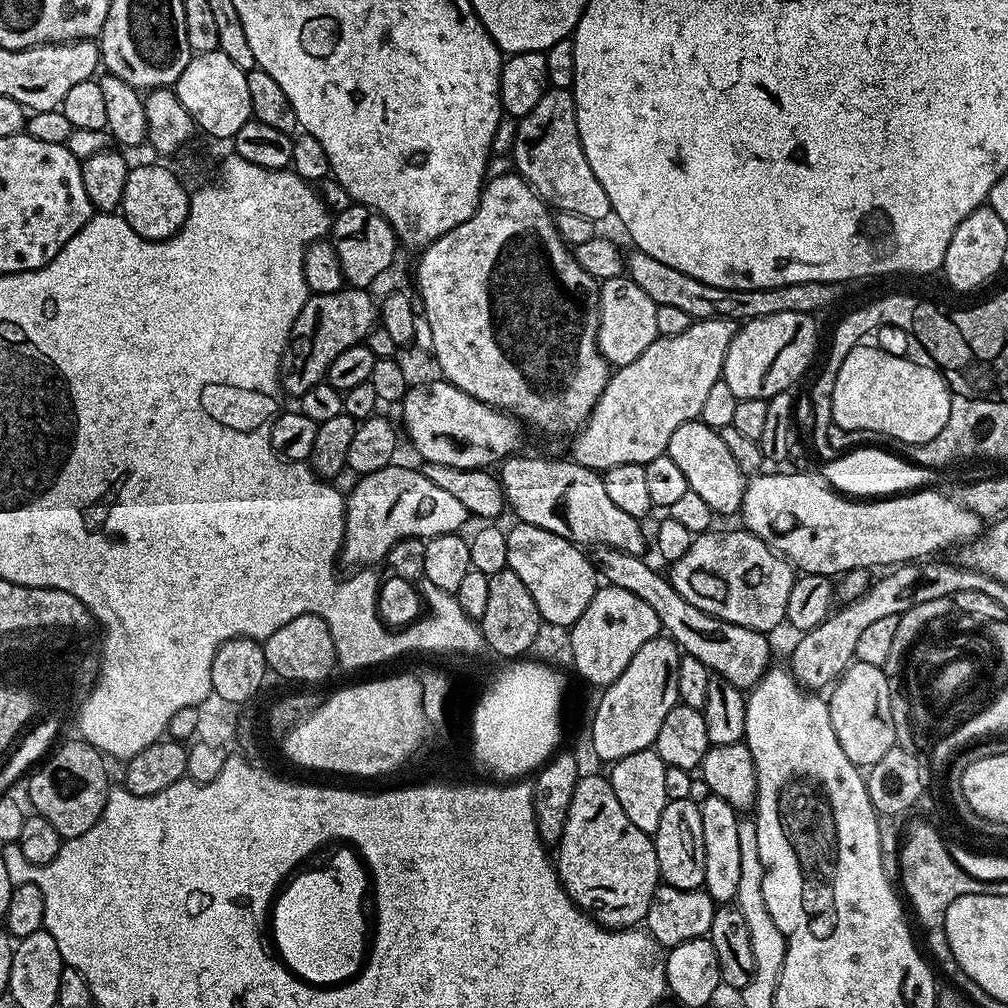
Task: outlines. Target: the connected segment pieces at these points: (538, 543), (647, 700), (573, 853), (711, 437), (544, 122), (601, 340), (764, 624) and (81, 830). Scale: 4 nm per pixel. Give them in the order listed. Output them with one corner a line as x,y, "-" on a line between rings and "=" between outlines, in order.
516,522
513,525
506,532
508,567
522,578
526,590
530,590
530,598
534,598
534,606
538,606
538,614
545,625
571,629
572,624
582,618
582,610
590,606
590,598
594,598
598,587
596,567
571,540
533,524
=
667,635
655,636
634,658
630,658
630,666
622,670
622,674
613,684
603,689
603,696
600,704
591,713
592,722
590,729
593,732
594,751
600,762
615,762
626,758
626,754
638,754
638,750
646,750
655,745
658,738
658,730
662,727
666,714
670,714
672,707
678,703
678,666
682,653
680,647
675,644
=
581,775
574,786
564,833
558,843
560,857
557,855
554,863
560,874
560,885
572,903
577,904
587,916
605,928
635,928
647,921
650,898
654,898
654,890
662,883
656,841
649,833
638,830
630,818
626,818
626,810
622,810
622,805
618,803
611,779
607,775
600,775
=
700,419
682,422
674,434
670,434
667,456
674,458
674,463
682,470
688,483
688,491
699,494
706,506
717,517
735,517
742,506
746,478
742,470
738,470
738,462
730,455
726,442
722,442
717,429
706,426
=
549,87
542,98
538,98
534,110
519,117
517,124
520,125
516,128
516,141
512,144
515,171
549,209
582,214
582,218
597,222
603,222
607,216
613,215
610,198
606,198
602,182
594,178
594,170
590,170
590,162
586,162
578,134
576,100
569,89
=
626,274
603,281
599,289
598,350
609,366
618,369
637,360
658,339
658,325
654,323
657,304
=
716,531
699,533
690,550
686,550
682,558
671,561
670,579
674,590
690,602
690,606
698,606
698,610
714,618
772,634
786,620
786,602
794,579
793,565
750,531
=
83,738
75,739
66,741
62,746
60,744
27,777
30,799
36,807
36,815
46,818
46,822
50,822
50,826
54,826
54,830
58,830
64,840
86,834
86,830
90,830
90,826
100,820
110,791
108,768
100,757
101,749
86,743

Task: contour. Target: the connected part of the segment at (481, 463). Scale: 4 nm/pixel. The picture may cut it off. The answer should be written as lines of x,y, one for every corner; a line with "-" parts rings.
435,378
429,384
416,384
413,383
409,387
407,394
404,395
402,401
402,407
404,407
404,428
402,424
402,432
408,435
410,443
416,447
416,452
421,456
421,461
424,464
437,464
438,466
454,466
455,468
482,468
487,469
488,464
493,466
499,465
501,462
508,459
509,456
513,455
517,451
516,448
520,444
520,428
522,429
521,421
517,420
514,416
509,416
507,412
501,412
499,408
492,408
489,404
484,404
481,400
476,398
470,398
470,394
466,394
462,390
458,390
458,386
454,386
449,380
443,378

